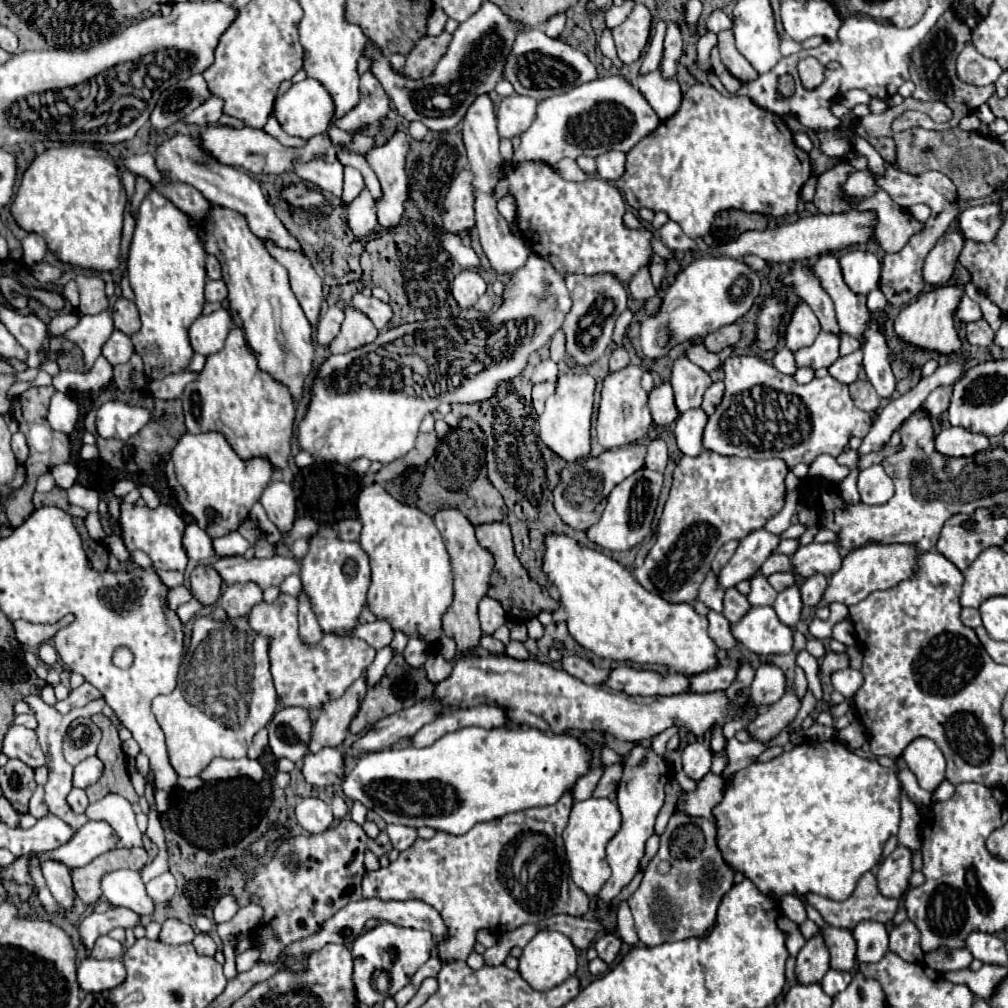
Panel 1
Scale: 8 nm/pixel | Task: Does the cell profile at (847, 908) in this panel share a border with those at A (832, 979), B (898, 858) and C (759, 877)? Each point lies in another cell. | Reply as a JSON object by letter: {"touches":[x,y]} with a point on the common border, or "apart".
{"A":"apart","B":{"touches":[880,890]},"C":{"touches":[845,898]}}

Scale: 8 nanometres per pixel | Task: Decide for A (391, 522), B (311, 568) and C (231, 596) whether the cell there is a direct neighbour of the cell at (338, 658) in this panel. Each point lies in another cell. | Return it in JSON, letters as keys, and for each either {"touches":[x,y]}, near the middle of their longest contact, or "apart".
{"A":"apart","B":{"touches":[337,633]},"C":{"touches":[255,606]}}

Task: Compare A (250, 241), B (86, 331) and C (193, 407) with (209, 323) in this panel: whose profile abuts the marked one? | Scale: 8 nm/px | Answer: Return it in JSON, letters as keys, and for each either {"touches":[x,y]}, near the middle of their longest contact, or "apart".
{"A":{"touches":[231,316]},"B":"apart","C":{"touches":[224,343]}}

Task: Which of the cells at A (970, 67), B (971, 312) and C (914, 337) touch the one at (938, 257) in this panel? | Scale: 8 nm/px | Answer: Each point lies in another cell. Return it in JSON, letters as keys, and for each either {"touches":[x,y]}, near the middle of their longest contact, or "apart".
{"A":"apart","B":"apart","C":{"touches":[939,286]}}

